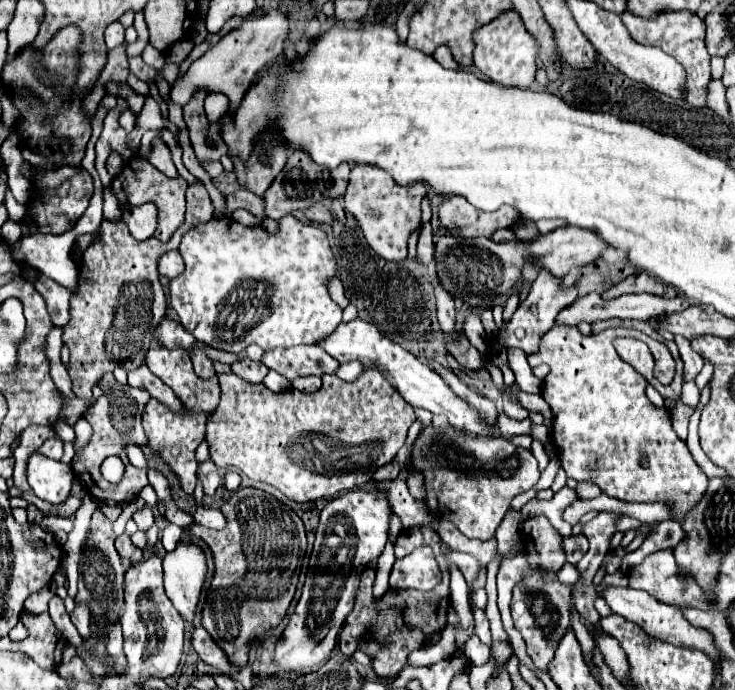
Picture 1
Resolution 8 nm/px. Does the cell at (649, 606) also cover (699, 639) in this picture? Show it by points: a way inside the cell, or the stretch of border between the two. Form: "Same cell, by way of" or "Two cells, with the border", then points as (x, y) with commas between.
Same cell, by way of (658, 628)

